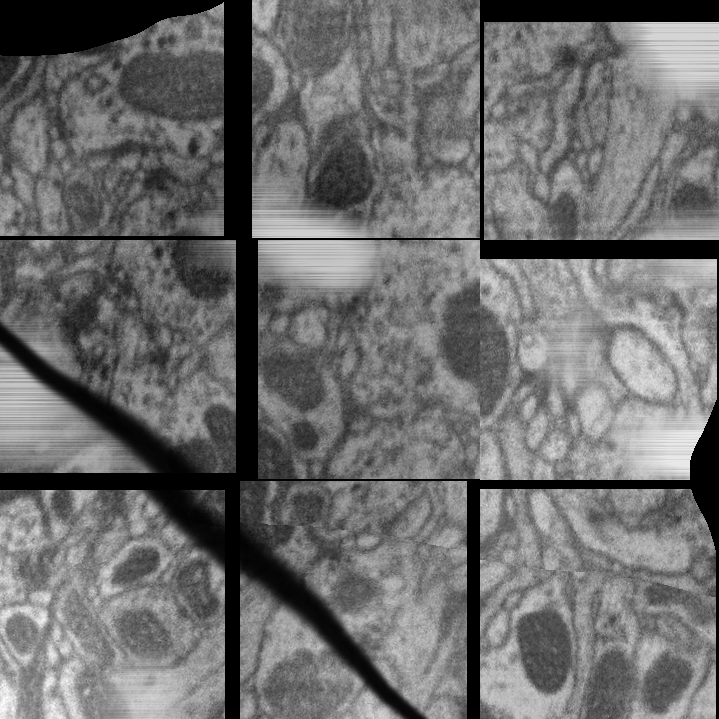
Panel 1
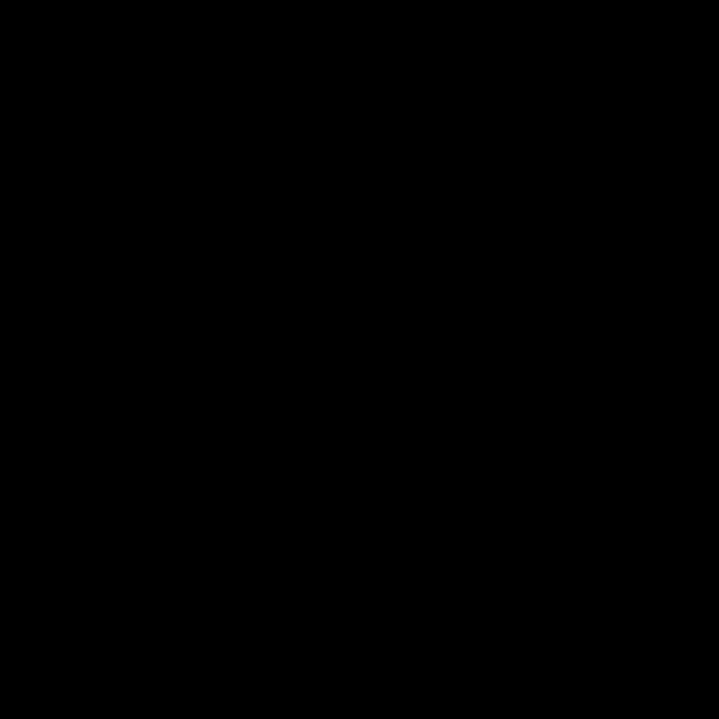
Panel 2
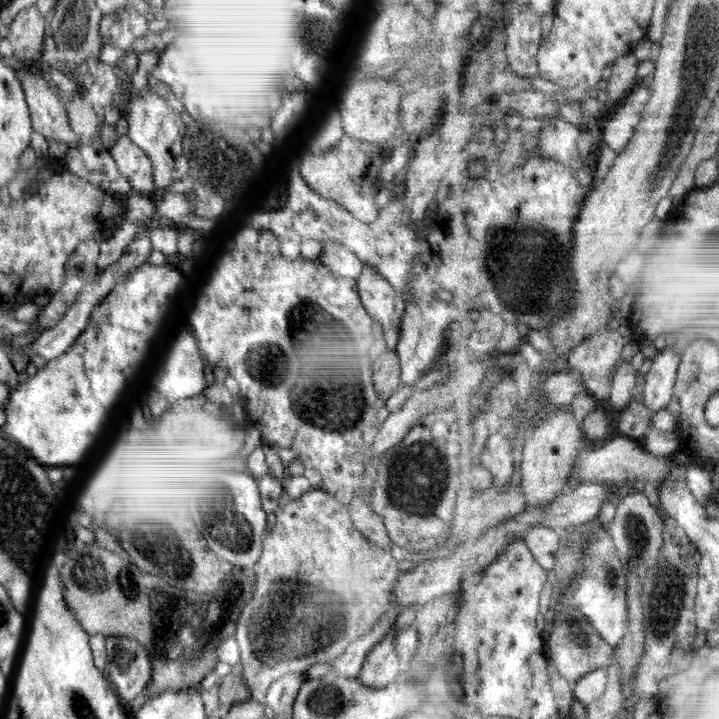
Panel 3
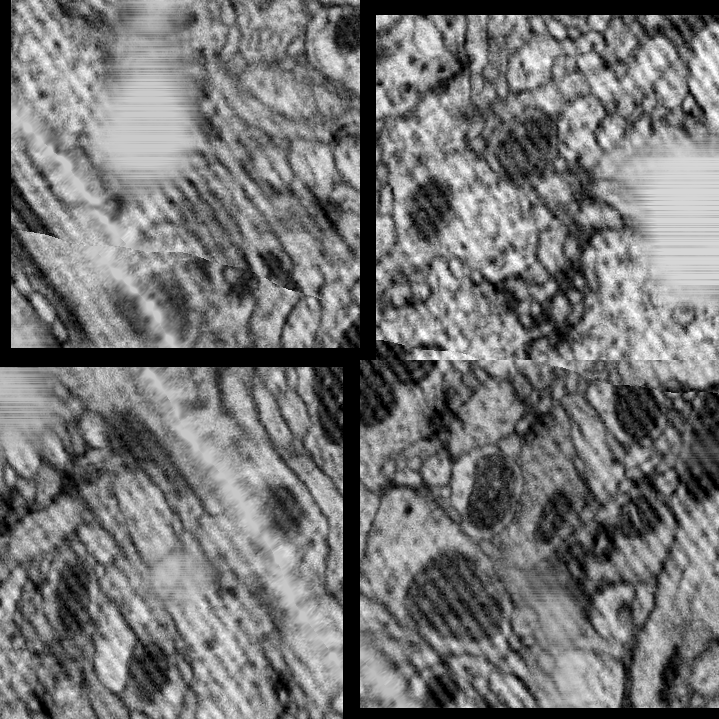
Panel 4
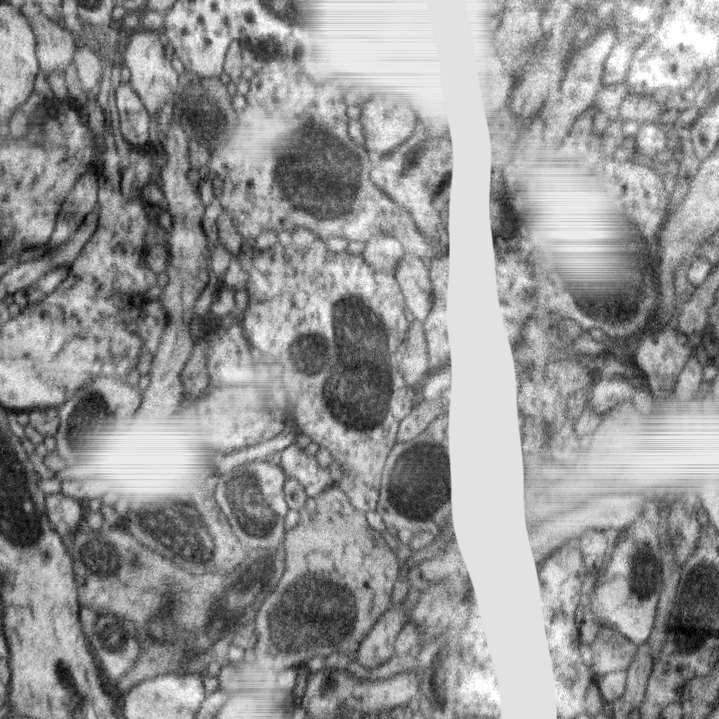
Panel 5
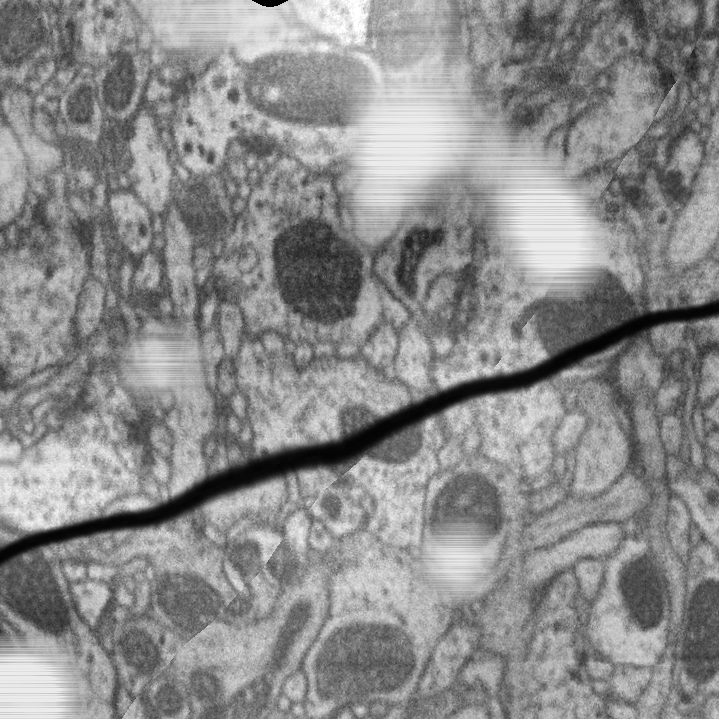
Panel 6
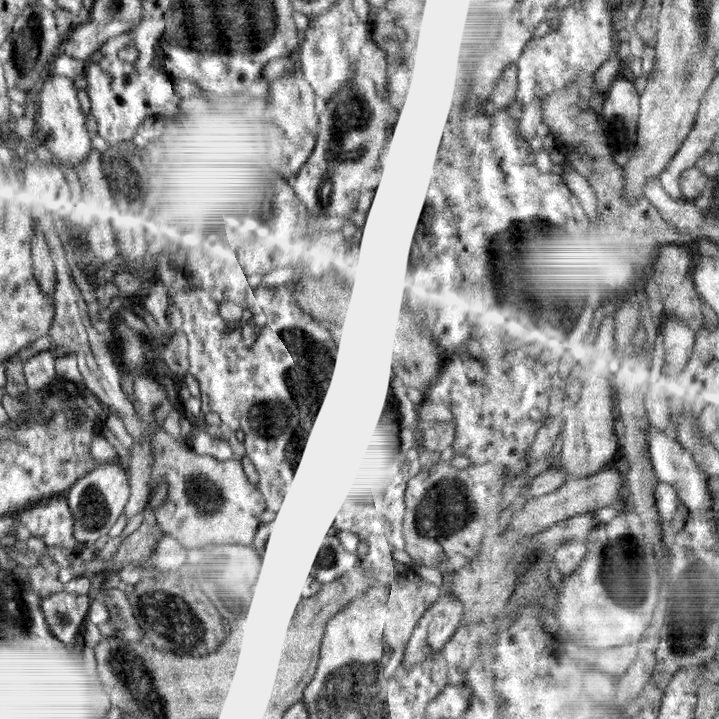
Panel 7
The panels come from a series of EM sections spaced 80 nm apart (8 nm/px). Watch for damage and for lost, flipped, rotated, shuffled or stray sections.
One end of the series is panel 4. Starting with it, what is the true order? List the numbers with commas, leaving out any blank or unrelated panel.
4, 3, 5, 6, 7, 1

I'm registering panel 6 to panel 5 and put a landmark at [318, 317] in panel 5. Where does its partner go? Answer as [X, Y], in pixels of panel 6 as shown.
[327, 434]

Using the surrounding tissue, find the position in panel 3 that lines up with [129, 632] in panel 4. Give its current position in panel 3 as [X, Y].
[590, 591]

